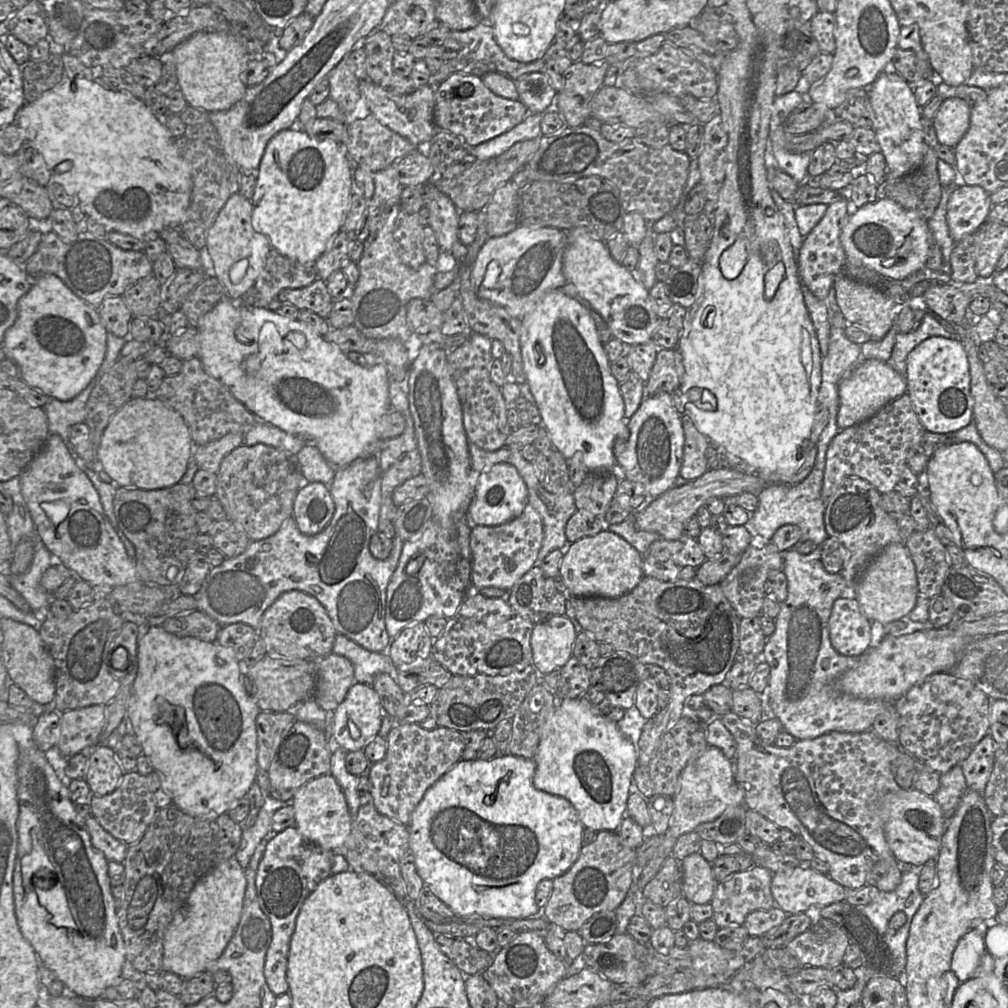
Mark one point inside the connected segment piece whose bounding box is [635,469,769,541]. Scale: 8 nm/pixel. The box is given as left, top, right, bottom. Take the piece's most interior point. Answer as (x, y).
(667, 515)

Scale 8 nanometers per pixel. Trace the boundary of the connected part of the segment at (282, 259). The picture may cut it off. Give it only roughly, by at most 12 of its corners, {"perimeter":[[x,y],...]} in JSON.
{"perimeter":[[271,248],[254,285],[267,308],[281,290],[317,278],[315,263],[302,264]]}

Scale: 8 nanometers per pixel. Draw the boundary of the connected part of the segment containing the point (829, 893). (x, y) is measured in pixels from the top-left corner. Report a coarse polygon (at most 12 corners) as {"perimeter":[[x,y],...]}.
{"perimeter":[[809,864],[772,875],[788,915],[845,901],[847,889]]}

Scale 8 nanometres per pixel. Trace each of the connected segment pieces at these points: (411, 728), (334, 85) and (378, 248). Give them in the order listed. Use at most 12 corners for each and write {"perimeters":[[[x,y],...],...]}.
{"perimeters":[[[395,724],[370,765],[373,804],[408,826],[461,760],[462,733]],[[345,56],[326,76],[329,99],[348,115],[361,98]],[[395,164],[373,173],[369,234],[349,292],[368,338],[412,333],[414,298],[431,298],[438,267],[413,269],[393,229],[404,187]]]}

